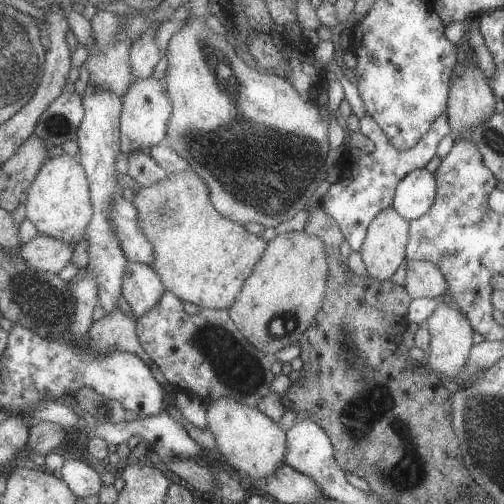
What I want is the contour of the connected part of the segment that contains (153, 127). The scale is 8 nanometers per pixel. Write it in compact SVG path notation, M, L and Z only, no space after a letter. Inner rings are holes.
M165 74L162 78L147 78L137 79L123 96L123 112L119 116L119 150L124 153L133 153L139 151L139 148L149 148L158 144L165 138L167 132L167 122L171 116L171 106L169 96L167 96L167 80Z

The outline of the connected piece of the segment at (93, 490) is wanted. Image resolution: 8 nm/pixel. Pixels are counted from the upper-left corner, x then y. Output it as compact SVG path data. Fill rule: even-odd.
M70 460L60 468L61 479L74 491L79 498L97 495L102 481L99 474L79 460Z

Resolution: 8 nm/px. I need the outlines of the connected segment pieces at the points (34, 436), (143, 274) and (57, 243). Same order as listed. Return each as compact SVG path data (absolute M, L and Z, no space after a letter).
M50 421L34 422L31 425L29 452L47 456L57 450L67 433L65 426Z
M127 261L122 296L131 307L135 318L147 314L147 310L151 310L159 302L164 292L165 288L159 276L149 265Z
M41 234L22 246L20 256L37 272L58 274L73 260L74 247L53 236Z

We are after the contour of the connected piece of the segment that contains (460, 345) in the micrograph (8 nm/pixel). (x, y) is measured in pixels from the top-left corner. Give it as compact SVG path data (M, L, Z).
M439 299L437 308L427 316L426 326L430 336L430 350L428 352L425 366L439 378L455 378L459 370L467 362L467 354L472 346L473 328L469 325L467 318L461 314L459 308L449 307L451 304L444 304Z

